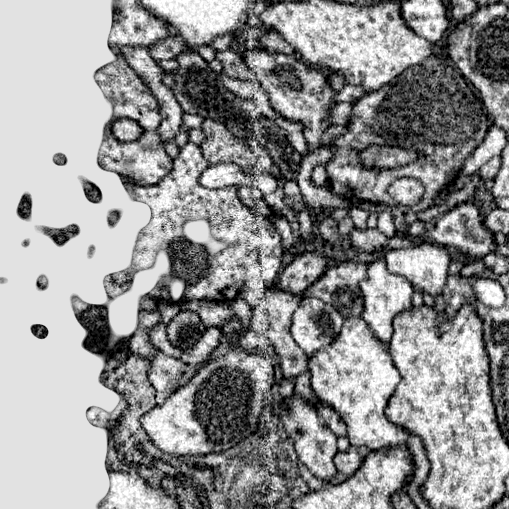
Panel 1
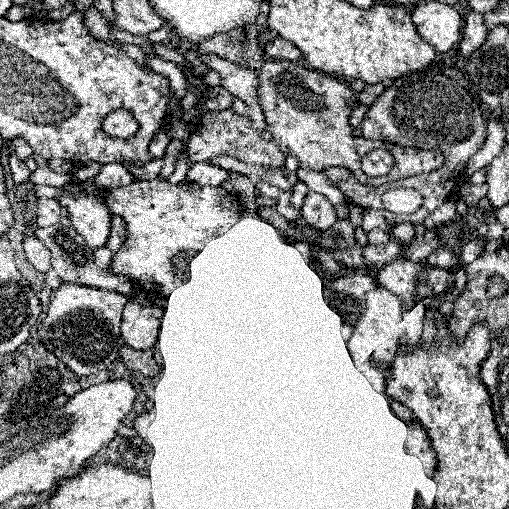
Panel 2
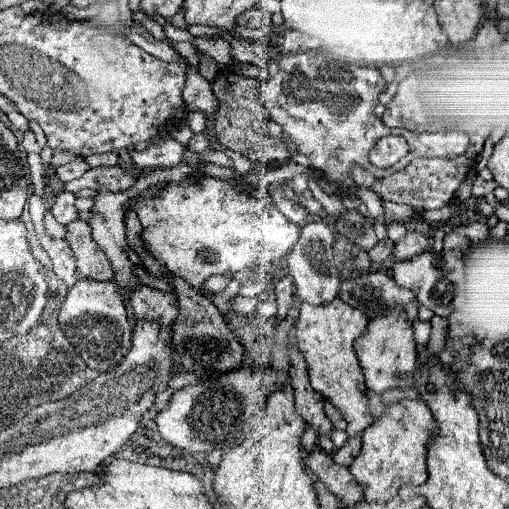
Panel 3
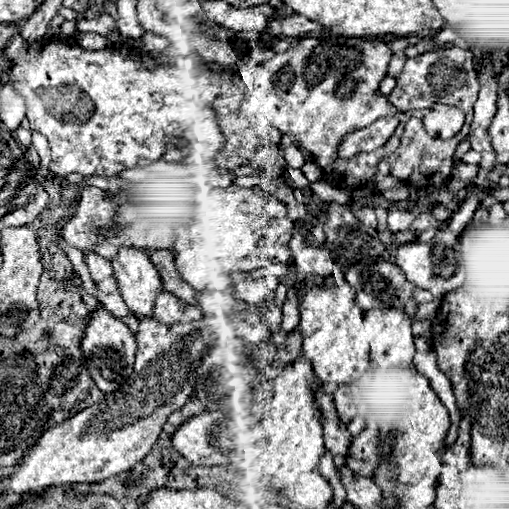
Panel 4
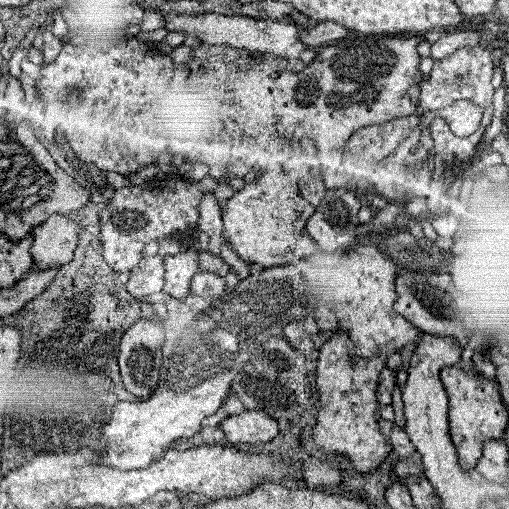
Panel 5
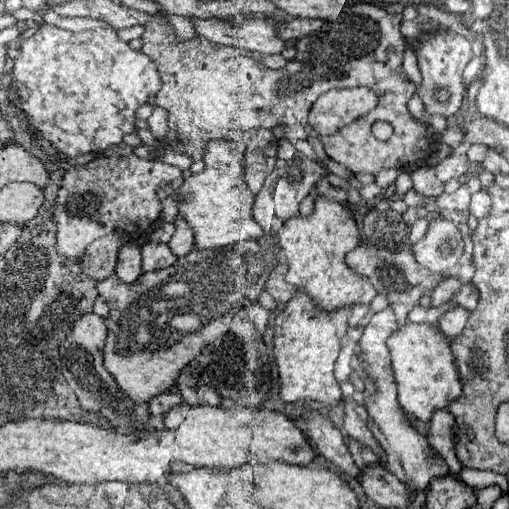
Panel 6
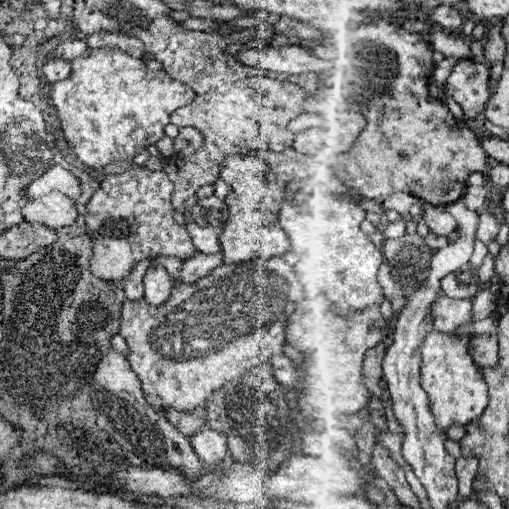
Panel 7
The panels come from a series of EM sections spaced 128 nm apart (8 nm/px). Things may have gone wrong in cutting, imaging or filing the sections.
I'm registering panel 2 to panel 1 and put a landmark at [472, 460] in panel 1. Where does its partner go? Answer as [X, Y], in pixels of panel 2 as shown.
[473, 455]

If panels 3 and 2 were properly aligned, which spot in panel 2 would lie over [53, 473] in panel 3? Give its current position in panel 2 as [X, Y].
[43, 482]

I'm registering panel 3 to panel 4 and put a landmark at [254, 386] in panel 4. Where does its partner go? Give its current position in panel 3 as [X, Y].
[252, 382]

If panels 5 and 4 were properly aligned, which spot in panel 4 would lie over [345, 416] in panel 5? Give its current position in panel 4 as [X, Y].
[307, 423]

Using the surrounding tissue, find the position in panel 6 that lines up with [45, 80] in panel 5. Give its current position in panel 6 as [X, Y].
[11, 62]

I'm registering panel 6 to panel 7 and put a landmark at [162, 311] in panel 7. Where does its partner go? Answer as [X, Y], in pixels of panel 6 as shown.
[141, 290]

